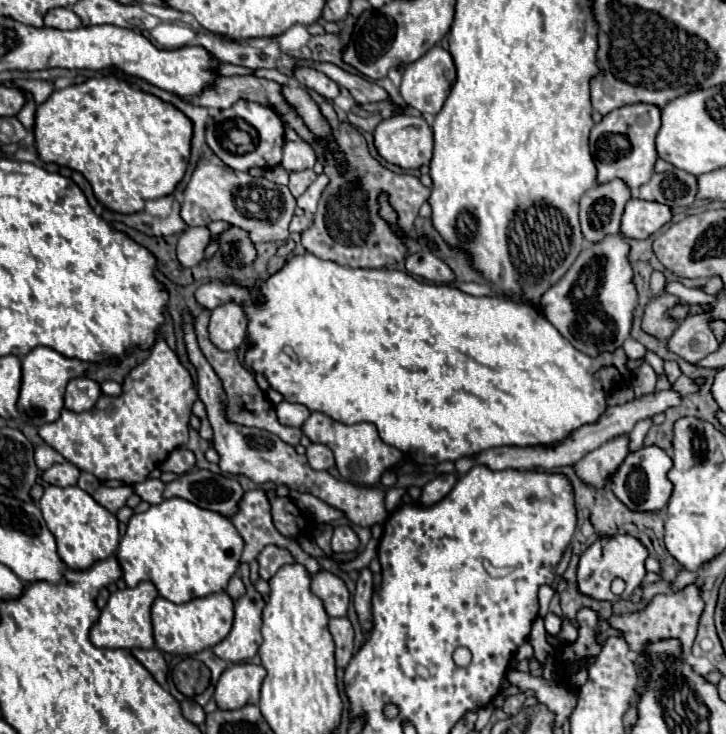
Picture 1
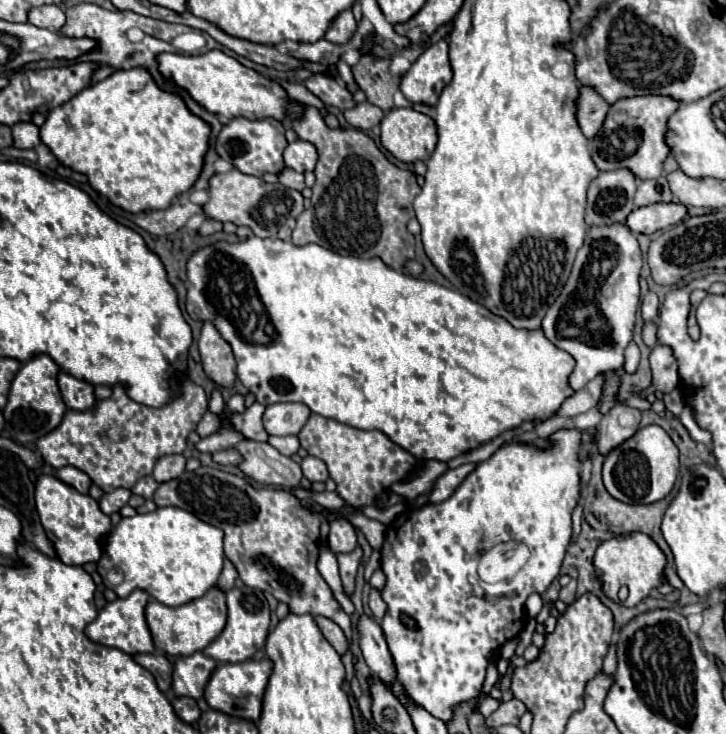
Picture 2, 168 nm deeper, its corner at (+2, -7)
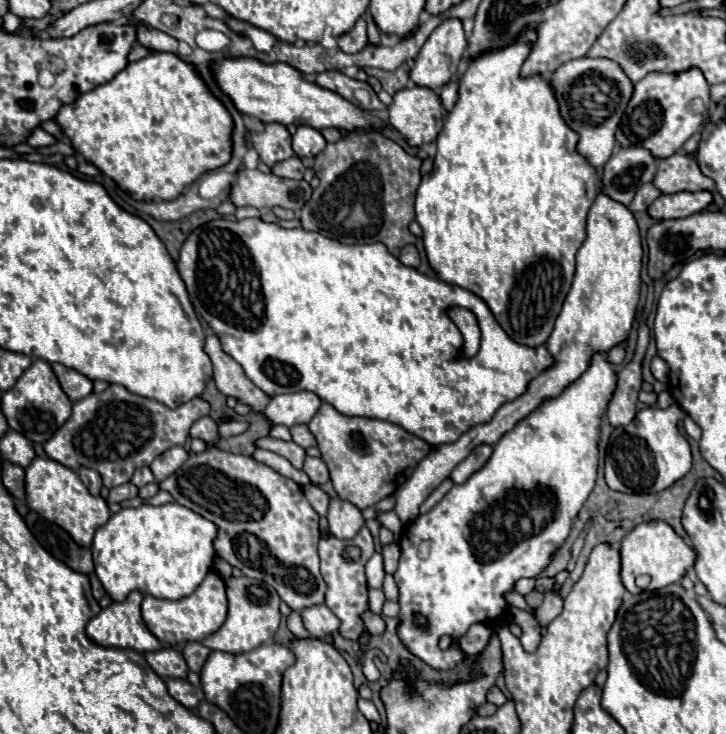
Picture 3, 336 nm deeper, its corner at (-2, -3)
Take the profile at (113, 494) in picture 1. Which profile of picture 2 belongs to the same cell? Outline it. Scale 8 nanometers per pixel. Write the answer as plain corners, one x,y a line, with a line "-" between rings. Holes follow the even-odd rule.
116,489
116,491
104,493
102,499
100,499
100,509
102,509
106,515
110,515
110,513
114,513
114,511
120,511
120,509
128,503
130,495
132,495
132,493
130,493
128,489

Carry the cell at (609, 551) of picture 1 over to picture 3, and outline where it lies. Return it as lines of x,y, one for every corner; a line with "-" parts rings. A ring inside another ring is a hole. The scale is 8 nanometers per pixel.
650,521
650,523
640,523
638,527
634,527
620,545
620,557
622,557
622,583
630,593
638,593
638,587
634,585
634,579
638,575
648,575
650,577
650,585
648,591
656,591
660,587
678,583
686,569
694,565
694,551
684,543
682,537
678,537
674,533
672,527
668,527
668,523
660,523
660,521

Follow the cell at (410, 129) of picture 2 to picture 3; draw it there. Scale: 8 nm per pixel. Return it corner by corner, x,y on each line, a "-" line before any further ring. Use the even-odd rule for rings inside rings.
426,87
402,89
390,105
390,127
396,129
410,147
434,143
444,119
444,107
434,91

